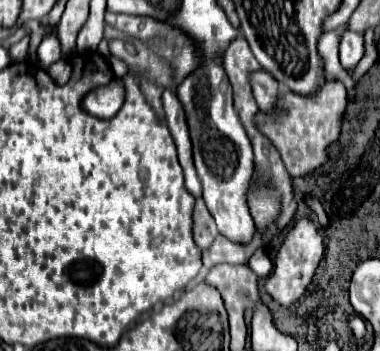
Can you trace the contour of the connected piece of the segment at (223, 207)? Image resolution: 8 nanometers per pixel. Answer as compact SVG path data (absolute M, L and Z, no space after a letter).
M206 62L194 74L184 78L184 82L176 88L176 94L186 110L194 146L194 164L204 188L204 202L224 238L234 244L250 244L256 228L248 206L244 204L244 190L248 186L248 178L252 176L254 156L252 144L232 102L232 86L220 66Z

